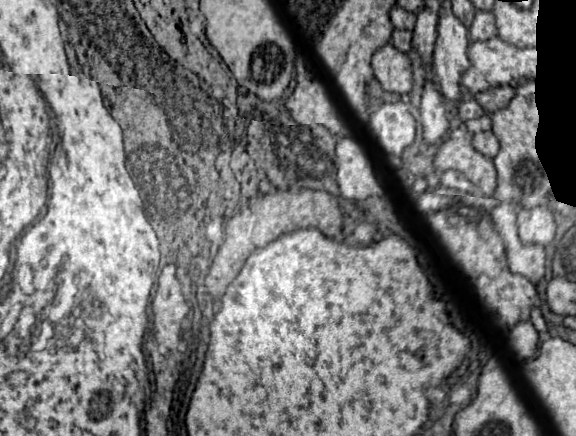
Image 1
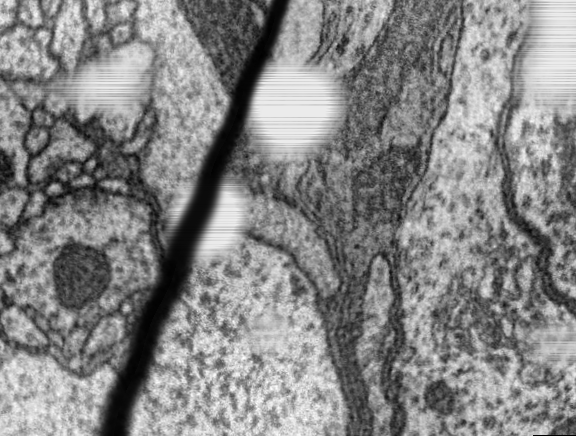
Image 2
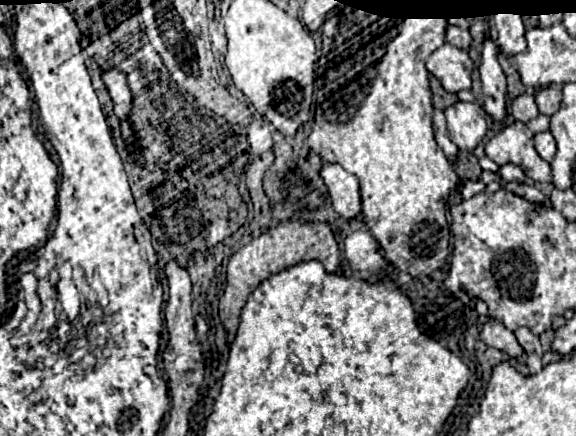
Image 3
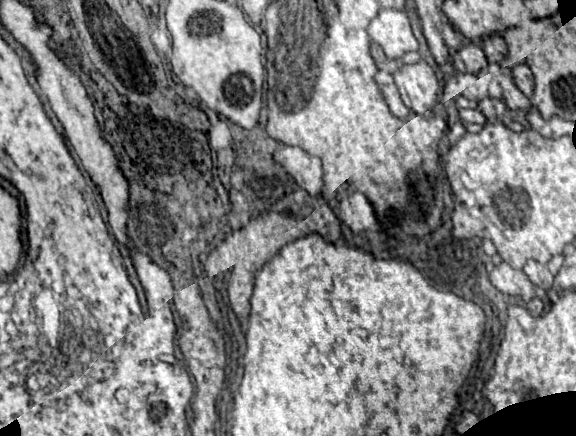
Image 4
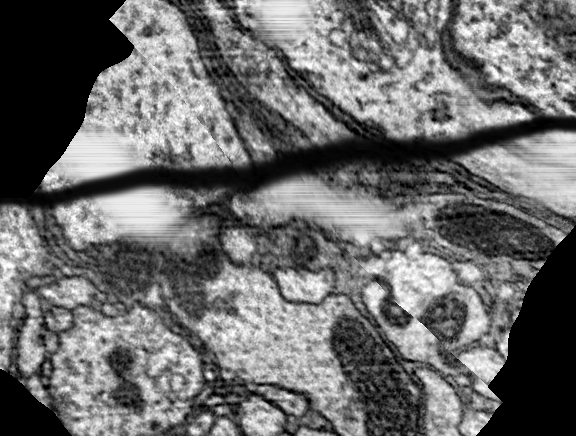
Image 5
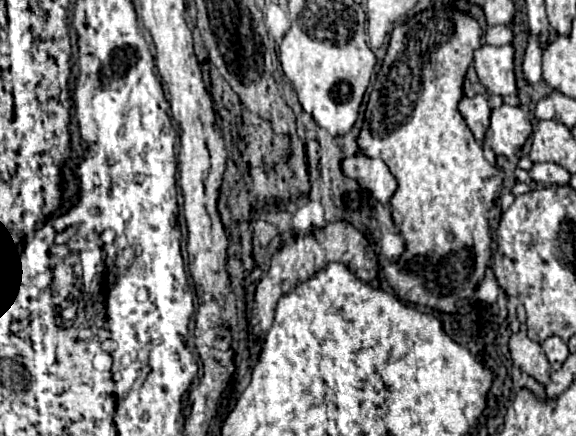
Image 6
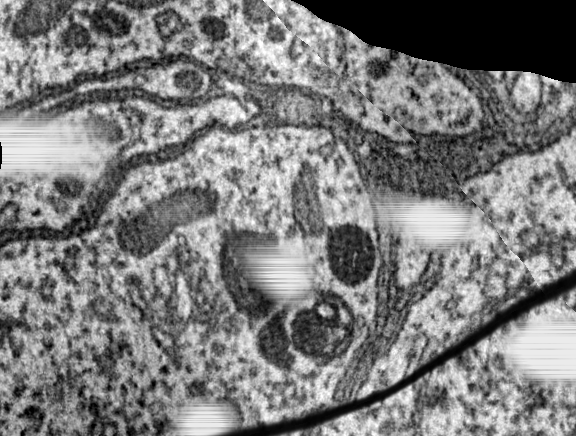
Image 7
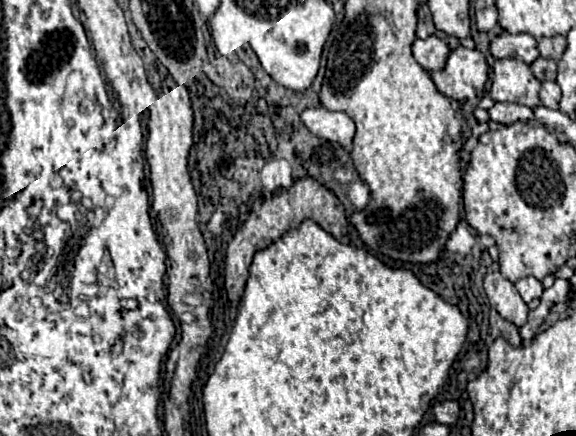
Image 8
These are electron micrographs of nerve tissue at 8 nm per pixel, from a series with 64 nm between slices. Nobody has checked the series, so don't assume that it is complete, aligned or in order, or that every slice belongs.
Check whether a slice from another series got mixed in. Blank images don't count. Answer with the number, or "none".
7

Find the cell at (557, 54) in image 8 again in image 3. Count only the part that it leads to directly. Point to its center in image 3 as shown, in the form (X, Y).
(549, 100)

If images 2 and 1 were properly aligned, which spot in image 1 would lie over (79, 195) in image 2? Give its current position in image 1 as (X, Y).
(462, 209)

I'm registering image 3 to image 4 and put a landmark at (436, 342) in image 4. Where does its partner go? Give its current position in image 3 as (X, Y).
(415, 392)

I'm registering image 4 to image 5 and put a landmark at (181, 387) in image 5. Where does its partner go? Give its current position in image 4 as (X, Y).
(481, 145)

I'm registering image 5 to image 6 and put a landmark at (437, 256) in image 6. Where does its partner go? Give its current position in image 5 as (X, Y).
(204, 275)

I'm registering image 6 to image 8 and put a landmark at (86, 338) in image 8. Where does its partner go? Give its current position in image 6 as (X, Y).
(108, 368)

